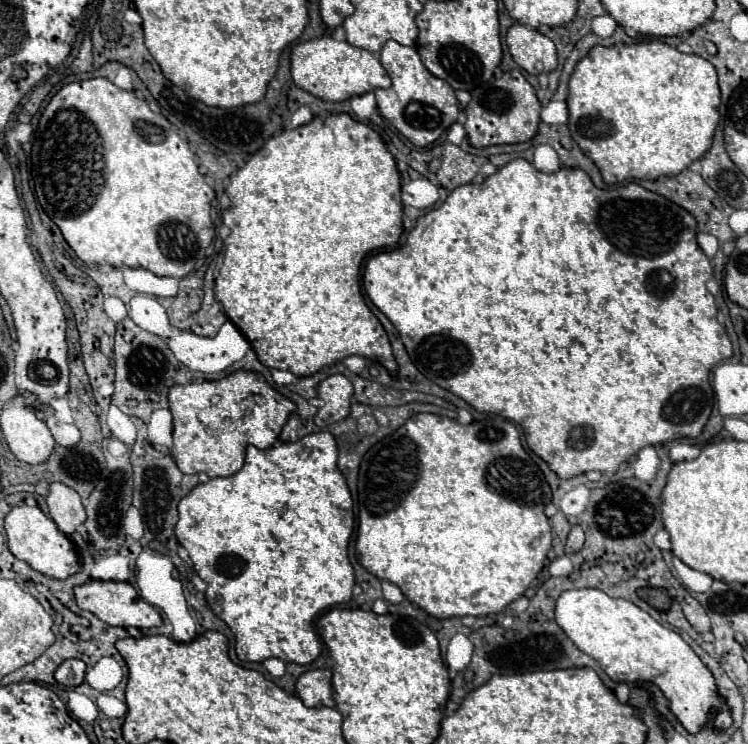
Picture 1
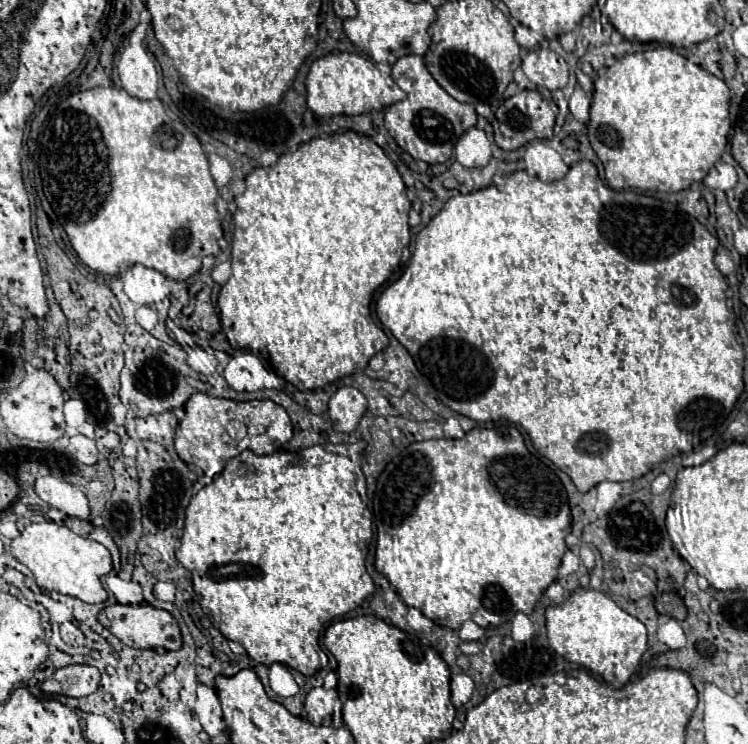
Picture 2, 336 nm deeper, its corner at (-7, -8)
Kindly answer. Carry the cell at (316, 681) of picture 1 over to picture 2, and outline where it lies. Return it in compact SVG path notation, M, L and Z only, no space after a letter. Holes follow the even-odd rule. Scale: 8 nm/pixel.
M318 686L318 688L312 688L308 694L306 694L306 700L304 700L304 712L306 712L306 718L312 722L312 724L324 724L324 726L332 726L332 728L340 728L342 726L342 714L340 714L340 700L338 700L338 692L332 688L324 688L324 686Z

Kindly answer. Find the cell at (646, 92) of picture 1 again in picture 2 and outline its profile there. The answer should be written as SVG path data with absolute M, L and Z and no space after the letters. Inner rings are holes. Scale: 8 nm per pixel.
M658 46L620 58L594 82L588 138L604 164L604 174L610 188L680 192L694 182L702 182L708 170L720 160L730 132L728 108L730 88L724 80L706 72L702 66L692 64L670 46Z

